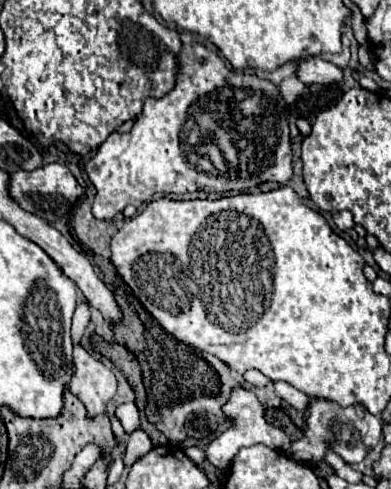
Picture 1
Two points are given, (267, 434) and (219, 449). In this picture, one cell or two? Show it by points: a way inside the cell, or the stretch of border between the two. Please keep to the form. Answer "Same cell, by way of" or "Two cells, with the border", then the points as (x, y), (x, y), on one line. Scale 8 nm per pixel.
Same cell, by way of (242, 429)

